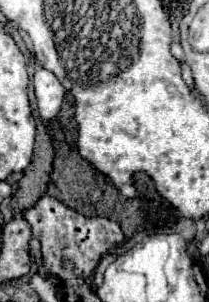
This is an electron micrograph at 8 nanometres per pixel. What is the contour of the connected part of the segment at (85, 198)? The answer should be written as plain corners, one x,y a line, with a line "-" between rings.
68,97
62,105
62,111
56,115
58,119
52,119
48,129
50,129
50,137
52,137
52,145
56,151
54,157
54,169
50,175
50,185
48,185
48,195
58,199
60,203
68,205
70,209
86,215
86,217
108,217
114,219
116,223
120,223
124,235
126,235
126,243
130,243
134,239
134,235
138,235
140,231
146,229
144,219
140,215
140,199
124,199
120,195
120,191
110,183
110,179
106,179
100,171
96,171
90,163
86,163
76,149
76,137
78,137
78,125
72,119
74,117
74,103
72,97

